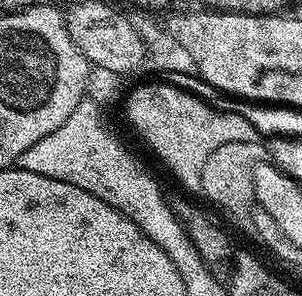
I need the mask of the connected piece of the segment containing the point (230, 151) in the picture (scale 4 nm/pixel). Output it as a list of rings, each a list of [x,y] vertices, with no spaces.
[[[255,128],[255,142],[251,138],[232,139],[207,150],[207,158],[203,158],[203,166],[199,166],[199,182],[190,186],[188,193],[193,196],[203,196],[211,203],[229,212],[243,226],[248,225],[252,218],[252,208],[255,201],[255,180],[257,168],[262,165],[272,164],[270,137],[261,134]]]

